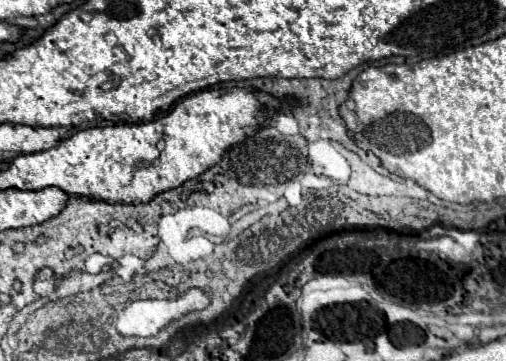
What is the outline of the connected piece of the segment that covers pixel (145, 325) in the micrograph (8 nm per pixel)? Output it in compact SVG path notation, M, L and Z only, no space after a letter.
M188 288L178 298L170 300L136 300L116 320L116 330L122 336L156 336L164 326L182 316L202 310L210 298L200 288Z

